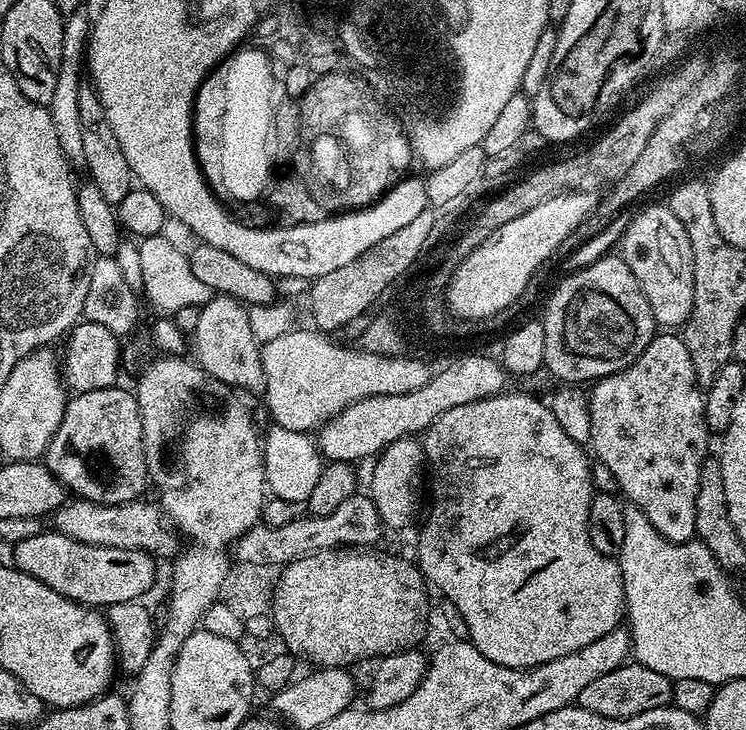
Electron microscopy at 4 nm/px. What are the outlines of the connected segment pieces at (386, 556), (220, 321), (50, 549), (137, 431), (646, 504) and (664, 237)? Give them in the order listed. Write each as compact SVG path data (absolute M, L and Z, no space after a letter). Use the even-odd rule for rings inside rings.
M345 546L343 548L331 548L322 550L318 554L310 554L306 558L298 558L292 564L283 565L279 569L276 578L276 588L272 592L272 606L270 615L274 625L275 635L280 635L280 640L285 649L295 656L297 661L309 660L316 668L348 668L359 660L375 661L377 658L394 655L396 652L415 649L428 632L428 592L424 573L411 559L403 560L400 556L391 556L388 552L376 552L372 546Z
M213 295L200 309L198 330L194 334L195 359L213 381L221 380L224 384L259 393L264 386L264 367L260 361L262 348L250 328L248 313L249 309L240 301L229 296Z
M55 530L22 538L22 542L14 545L11 552L11 563L19 572L38 578L42 586L50 586L50 590L70 598L75 604L107 606L140 600L143 592L156 580L157 561L151 552L94 546Z
M123 386L75 393L65 403L62 422L48 443L46 463L73 497L95 504L141 499L150 477L135 395Z
M676 334L653 336L644 353L630 367L595 381L591 388L587 397L592 427L590 448L595 459L606 462L614 478L618 478L620 492L625 497L628 495L627 499L650 518L658 534L675 544L693 539L696 536L694 502L698 498L700 467L710 456L710 433L704 417L704 392L696 380L694 362L690 362L690 350L686 350L683 339Z
M648 204L624 228L624 237L620 240L619 255L623 256L626 266L630 266L630 274L638 282L646 302L650 302L651 313L654 314L657 325L664 330L683 329L684 323L693 309L694 296L694 260L690 240L682 222L678 221L674 212L665 204Z

